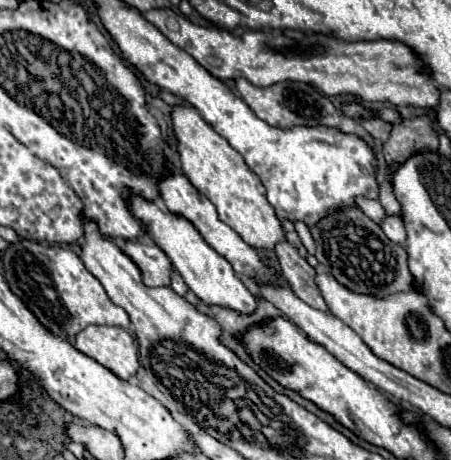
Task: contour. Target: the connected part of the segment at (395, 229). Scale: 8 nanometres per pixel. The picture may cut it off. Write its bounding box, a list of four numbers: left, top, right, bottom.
[380,214,406,244]

